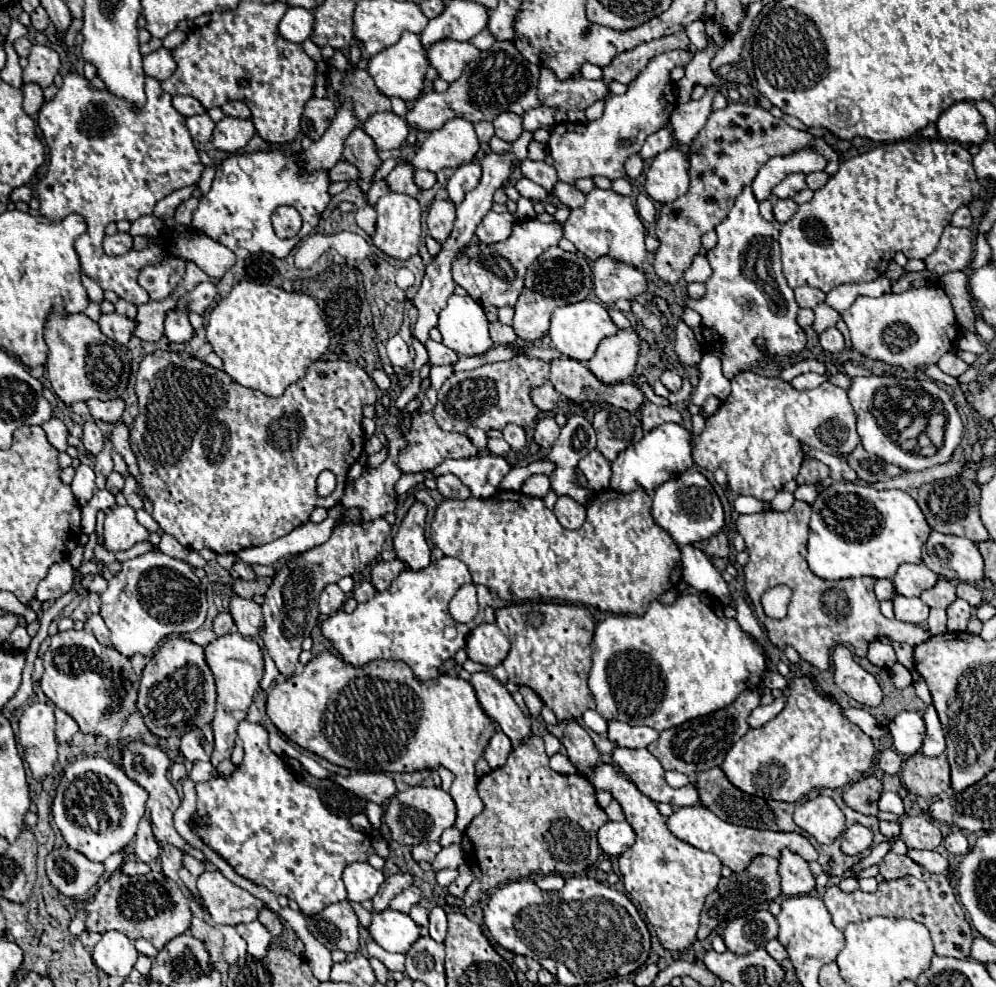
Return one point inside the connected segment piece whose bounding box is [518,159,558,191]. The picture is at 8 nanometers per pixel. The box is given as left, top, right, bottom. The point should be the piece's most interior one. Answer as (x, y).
(538, 171)

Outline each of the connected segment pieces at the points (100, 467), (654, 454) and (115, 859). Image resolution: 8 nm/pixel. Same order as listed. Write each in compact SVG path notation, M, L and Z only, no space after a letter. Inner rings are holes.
M106 437L104 449L102 449L102 453L96 455L96 465L94 465L96 487L98 487L98 489L104 489L106 477L108 477L108 473L112 471L112 451L114 451L112 441L110 437Z
M664 423L656 429L652 429L638 443L624 449L616 457L616 461L612 461L610 487L618 493L630 493L636 487L642 487L648 493L652 493L658 485L662 485L664 481L668 481L668 479L672 479L680 473L684 473L686 469L690 469L694 465L690 437L692 435L682 425L676 425L676 423Z
M124 851L110 855L110 857L102 863L102 865L104 865L104 871L106 871L108 875L112 875L112 873L114 873L114 871L118 871L118 867L122 865L122 859L124 859Z

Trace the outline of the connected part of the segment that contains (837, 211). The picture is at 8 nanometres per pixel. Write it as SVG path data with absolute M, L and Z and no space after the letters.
M896 141L846 157L828 183L814 191L812 201L800 205L794 217L780 227L782 273L792 289L810 285L828 293L842 283L868 283L884 275L896 251L904 251L908 259L924 261L936 251L944 227L952 221L952 213L968 205L978 191L972 155L956 141Z

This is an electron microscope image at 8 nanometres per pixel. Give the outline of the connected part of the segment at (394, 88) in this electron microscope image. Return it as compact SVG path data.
M404 33L396 45L368 59L368 75L374 79L380 93L384 93L386 97L400 97L404 101L414 101L422 93L426 69L428 69L426 51L420 43L420 35L416 33Z

